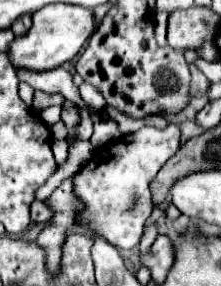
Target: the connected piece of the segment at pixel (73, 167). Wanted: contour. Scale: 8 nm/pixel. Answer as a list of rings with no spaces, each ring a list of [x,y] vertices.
[[[73,141],[69,145],[69,155],[67,161],[61,165],[61,169],[57,169],[57,173],[53,177],[49,177],[49,183],[45,183],[43,187],[37,189],[37,199],[47,199],[51,197],[51,193],[69,177],[73,177],[85,163],[87,159],[91,159],[93,155],[93,145],[89,141]]]

